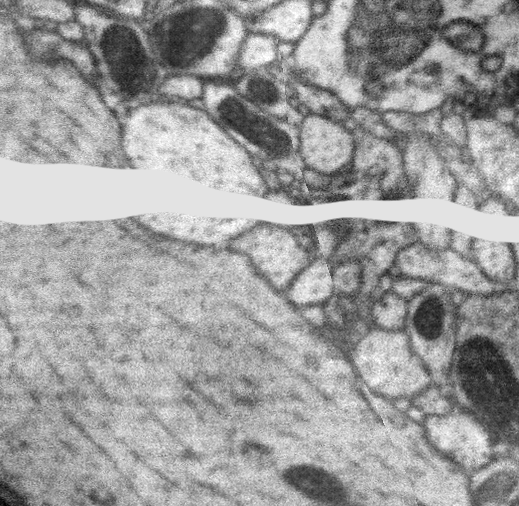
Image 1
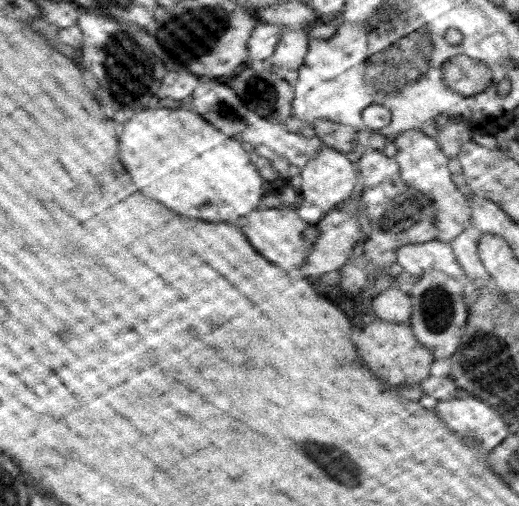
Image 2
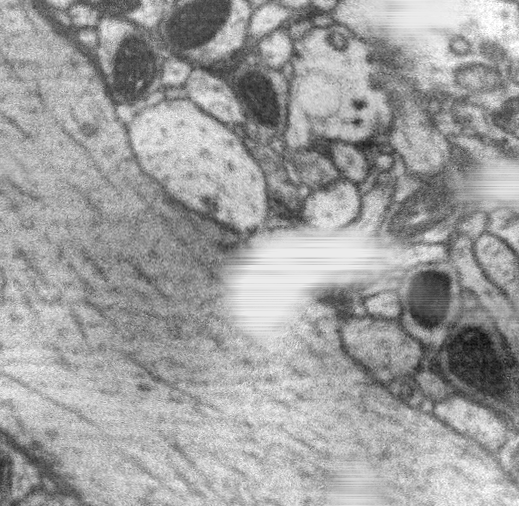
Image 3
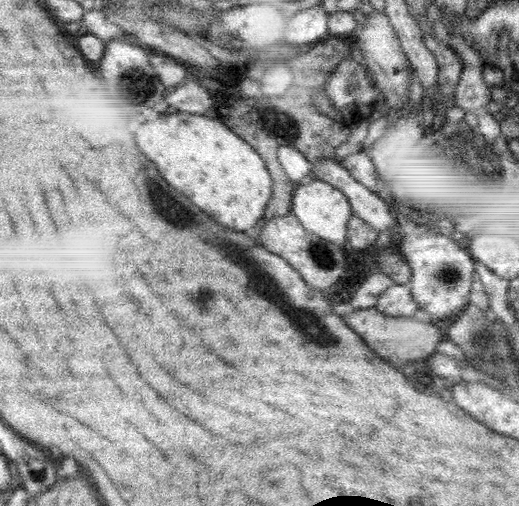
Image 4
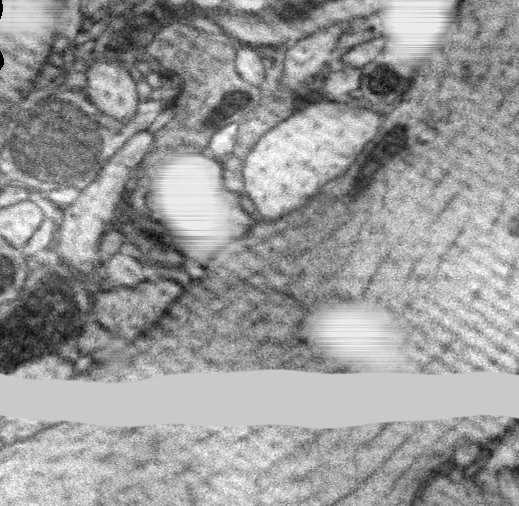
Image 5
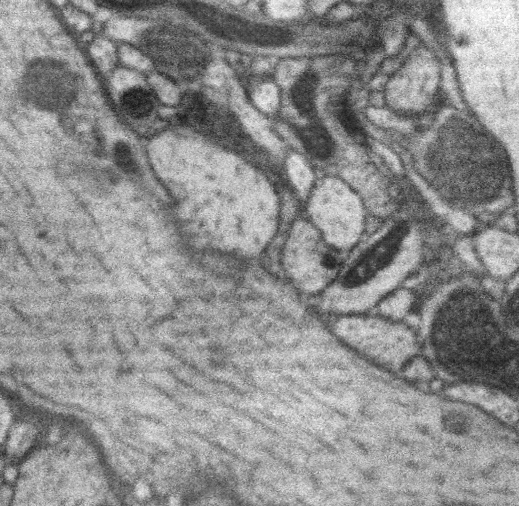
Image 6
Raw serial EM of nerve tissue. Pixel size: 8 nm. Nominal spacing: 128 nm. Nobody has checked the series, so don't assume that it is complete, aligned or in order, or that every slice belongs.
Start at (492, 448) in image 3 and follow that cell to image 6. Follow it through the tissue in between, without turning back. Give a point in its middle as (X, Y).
(505, 408)

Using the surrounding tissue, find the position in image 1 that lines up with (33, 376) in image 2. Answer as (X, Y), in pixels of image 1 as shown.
(36, 402)

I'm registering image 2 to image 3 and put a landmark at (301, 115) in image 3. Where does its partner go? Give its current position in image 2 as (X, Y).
(305, 112)

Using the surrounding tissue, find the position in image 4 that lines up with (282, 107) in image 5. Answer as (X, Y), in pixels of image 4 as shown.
(236, 126)

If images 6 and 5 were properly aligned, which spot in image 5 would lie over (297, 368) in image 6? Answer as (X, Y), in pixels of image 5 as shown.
(222, 339)

